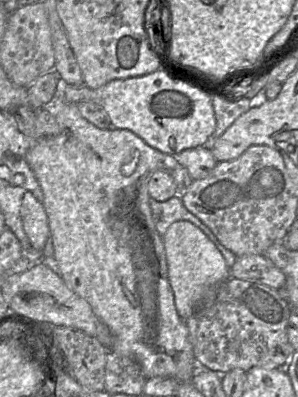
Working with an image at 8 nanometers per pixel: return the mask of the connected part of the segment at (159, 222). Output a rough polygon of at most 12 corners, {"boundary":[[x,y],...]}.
{"boundary":[[179,196],[165,202],[150,197],[155,229],[161,238],[172,223],[188,221],[213,242],[229,269],[237,257],[219,242]]}

